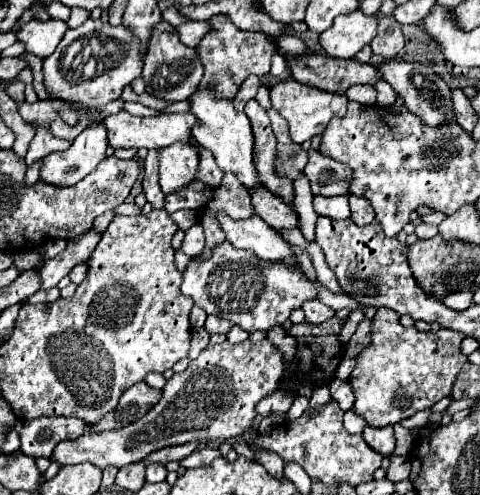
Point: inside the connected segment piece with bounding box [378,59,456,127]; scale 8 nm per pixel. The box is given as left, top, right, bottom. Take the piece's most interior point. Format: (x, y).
(427, 95)

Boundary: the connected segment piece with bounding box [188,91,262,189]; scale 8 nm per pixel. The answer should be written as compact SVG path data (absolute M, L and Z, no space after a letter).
M196 91L188 99L192 103L192 113L198 117L198 125L194 127L194 139L214 153L216 163L222 171L232 171L248 189L262 187L262 181L258 179L256 163L254 163L254 133L250 127L250 121L244 113L238 113L232 105L232 101L214 99L212 91Z

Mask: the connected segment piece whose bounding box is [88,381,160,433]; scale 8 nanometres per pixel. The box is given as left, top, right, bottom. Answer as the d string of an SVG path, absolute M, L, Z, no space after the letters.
M144 381L138 385L132 385L128 391L124 391L124 395L118 401L118 407L110 413L104 415L104 419L100 419L98 423L92 423L88 429L92 433L98 431L110 431L110 429L118 429L118 427L126 427L134 421L138 421L140 417L144 417L150 407L154 407L160 399L160 391L148 387Z

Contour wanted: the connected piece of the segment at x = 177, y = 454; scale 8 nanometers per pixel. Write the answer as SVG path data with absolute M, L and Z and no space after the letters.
M186 443L182 447L164 447L160 451L154 451L152 455L148 455L144 459L144 465L150 465L150 463L170 463L170 461L182 461L184 457L188 457L200 443Z

